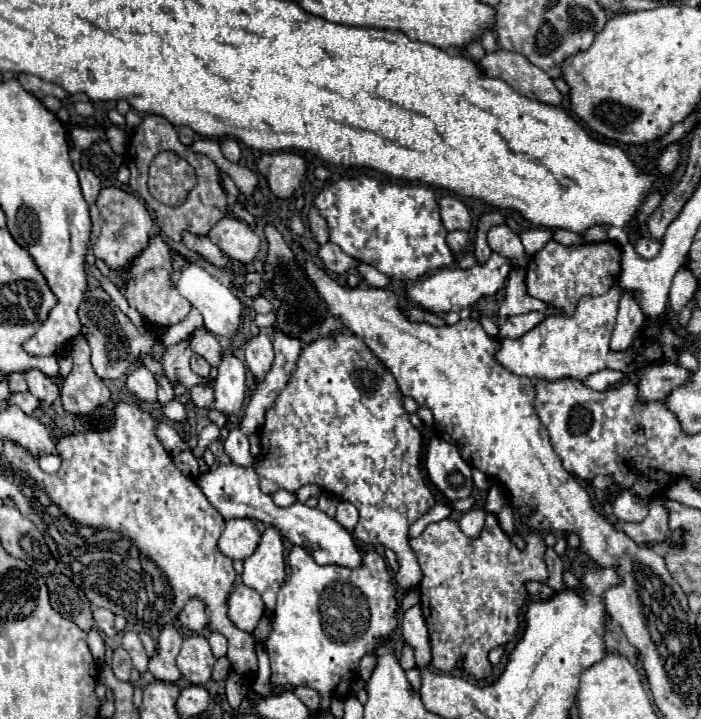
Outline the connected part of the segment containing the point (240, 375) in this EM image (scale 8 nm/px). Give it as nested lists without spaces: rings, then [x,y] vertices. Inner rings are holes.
[[[224,355],[214,381],[214,409],[224,415],[236,415],[246,397],[246,367],[236,355]]]

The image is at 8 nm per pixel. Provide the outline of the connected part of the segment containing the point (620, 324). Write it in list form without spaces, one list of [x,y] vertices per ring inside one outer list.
[[[624,293],[620,299],[620,311],[618,311],[618,319],[616,319],[616,327],[610,339],[610,351],[614,353],[622,353],[626,349],[630,349],[638,329],[644,325],[646,317],[640,311],[640,305],[636,303],[636,299],[630,293]]]

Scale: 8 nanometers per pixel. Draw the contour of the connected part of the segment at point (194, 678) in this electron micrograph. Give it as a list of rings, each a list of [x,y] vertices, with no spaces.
[[[184,635],[182,649],[178,653],[178,669],[192,685],[204,685],[210,679],[214,655],[204,635]]]

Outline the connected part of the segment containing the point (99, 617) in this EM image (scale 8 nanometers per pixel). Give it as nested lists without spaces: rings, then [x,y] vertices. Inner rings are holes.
[[[92,607],[92,615],[94,615],[96,627],[104,635],[108,635],[108,637],[114,637],[116,635],[116,629],[114,629],[114,613],[112,611],[102,609],[102,607]]]

